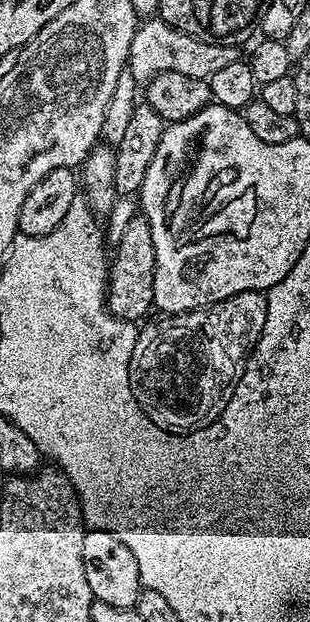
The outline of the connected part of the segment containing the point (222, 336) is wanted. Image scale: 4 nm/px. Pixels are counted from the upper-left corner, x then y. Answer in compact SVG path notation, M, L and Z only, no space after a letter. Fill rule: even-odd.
M246 291L245 293L237 293L220 303L215 303L212 307L200 307L197 311L186 311L180 315L160 314L155 318L159 319L153 320L152 323L144 322L142 324L144 327L140 326L138 328L139 336L133 345L133 353L129 361L129 385L133 389L133 397L139 402L139 408L161 429L176 433L195 431L198 427L204 427L207 423L212 423L223 412L225 405L229 405L229 397L245 369L248 357L251 356L251 352L255 349L256 341L261 337L261 329L265 327L265 321L267 320L267 296L261 291Z

